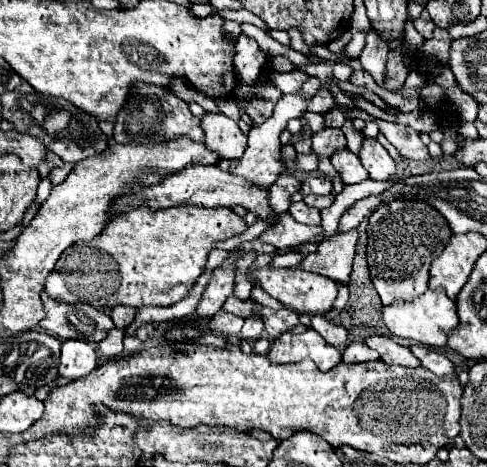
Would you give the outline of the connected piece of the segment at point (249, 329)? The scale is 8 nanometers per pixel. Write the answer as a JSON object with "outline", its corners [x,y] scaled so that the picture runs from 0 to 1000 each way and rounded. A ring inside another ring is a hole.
{"outline":[[[520,675],[520,679],[503,683],[503,696],[495,704],[495,722],[503,730],[528,730],[536,717],[540,717],[540,687],[536,687],[536,679]]]}

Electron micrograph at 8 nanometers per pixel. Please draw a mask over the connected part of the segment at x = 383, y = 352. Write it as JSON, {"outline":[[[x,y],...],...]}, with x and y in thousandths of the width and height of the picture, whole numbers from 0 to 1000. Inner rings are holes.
{"outline":[[[766,717],[749,726],[749,739],[770,747],[782,760],[782,773],[791,773],[795,782],[828,782],[828,786],[852,786],[860,782],[852,773],[852,764],[844,760],[844,747],[832,739],[811,734],[799,722],[782,722],[782,717]]]}

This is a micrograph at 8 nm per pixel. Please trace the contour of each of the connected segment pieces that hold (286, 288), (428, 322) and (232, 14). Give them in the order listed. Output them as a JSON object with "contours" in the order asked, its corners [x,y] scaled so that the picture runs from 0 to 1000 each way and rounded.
{"contours":[[[[544,567],[544,572],[528,572],[520,576],[520,606],[532,610],[544,627],[552,627],[561,640],[569,640],[573,649],[581,649],[585,657],[593,662],[606,662],[606,666],[634,666],[634,670],[671,670],[680,666],[680,653],[692,636],[692,610],[688,602],[663,593],[663,589],[651,589],[651,585],[639,585],[639,580],[626,580],[626,576],[614,576],[614,572],[565,572],[565,567]]],[[[893,619],[893,623],[873,623],[869,632],[844,640],[844,645],[828,645],[815,640],[803,653],[791,653],[782,662],[786,670],[786,687],[791,700],[815,717],[815,722],[832,722],[832,726],[848,726],[856,734],[869,734],[877,743],[910,743],[918,734],[918,713],[926,704],[934,704],[938,696],[938,670],[934,670],[934,645],[926,645],[910,619]]],[[[462,19],[462,24],[441,24],[441,32],[458,36],[458,41],[478,41],[478,45],[491,45],[491,49],[520,49],[520,54],[528,54],[536,62],[548,58],[540,45],[532,45],[532,36],[515,32],[507,19],[491,19],[491,24],[466,24]]]]}

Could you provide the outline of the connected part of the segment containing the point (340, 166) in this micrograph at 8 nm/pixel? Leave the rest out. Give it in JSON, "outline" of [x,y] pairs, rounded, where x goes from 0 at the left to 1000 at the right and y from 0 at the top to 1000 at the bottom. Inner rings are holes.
{"outline":[[[700,319],[692,328],[680,332],[680,349],[688,358],[688,366],[700,375],[708,396],[721,392],[741,392],[754,383],[754,366],[745,362],[737,336],[729,328],[721,328],[717,319]]]}

